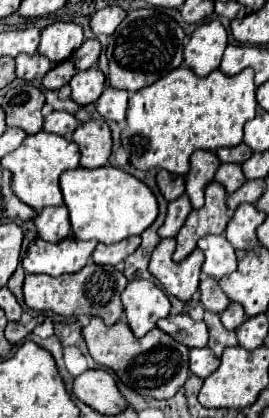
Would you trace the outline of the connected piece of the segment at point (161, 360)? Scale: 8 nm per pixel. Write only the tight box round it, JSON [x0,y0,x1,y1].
[82,317,190,399]

